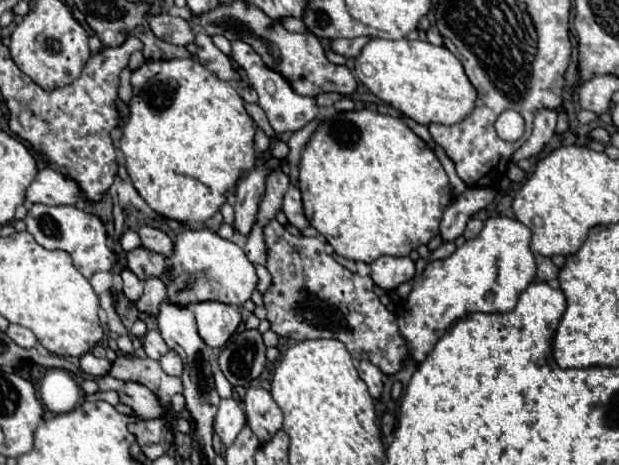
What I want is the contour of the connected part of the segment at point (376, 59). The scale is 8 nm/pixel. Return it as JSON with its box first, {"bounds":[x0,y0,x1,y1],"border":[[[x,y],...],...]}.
{"bounds":[353,40,477,126],"border":[[[369,40],[355,60],[353,74],[379,100],[425,126],[463,120],[473,110],[477,98],[461,62],[445,46],[433,46],[421,40]]]}

